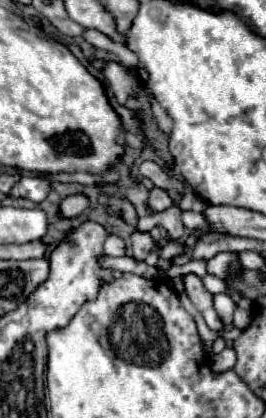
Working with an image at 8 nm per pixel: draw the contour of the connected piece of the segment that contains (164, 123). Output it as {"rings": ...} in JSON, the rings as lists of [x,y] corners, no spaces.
{"rings":[[[153,100],[151,104],[153,104],[151,108],[153,108],[153,114],[155,114],[155,120],[159,120],[159,122],[157,122],[159,130],[161,130],[163,134],[169,134],[169,132],[171,132],[171,120],[169,120],[169,116],[167,116],[159,106],[157,106],[155,100]]]}

